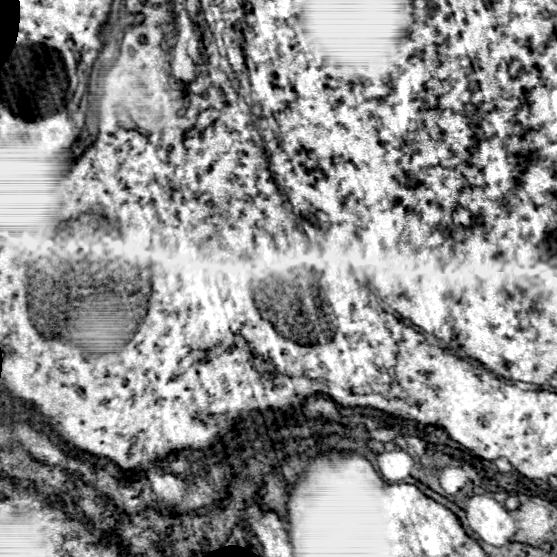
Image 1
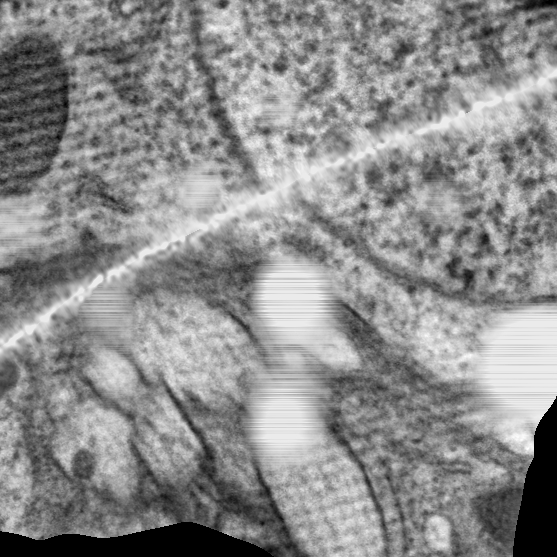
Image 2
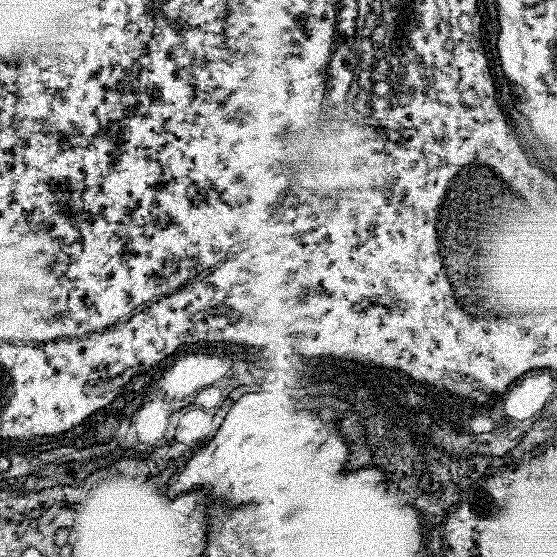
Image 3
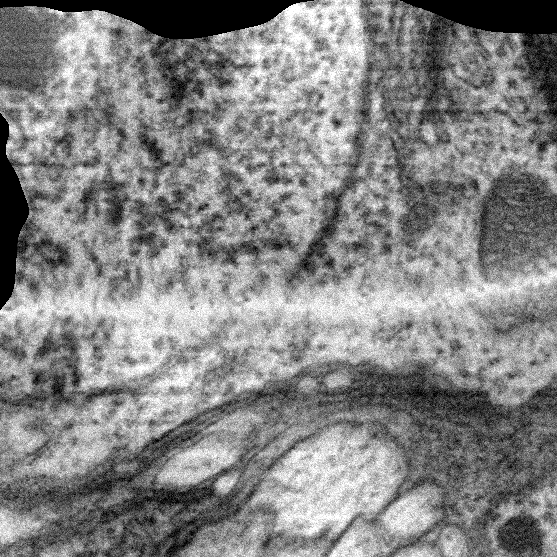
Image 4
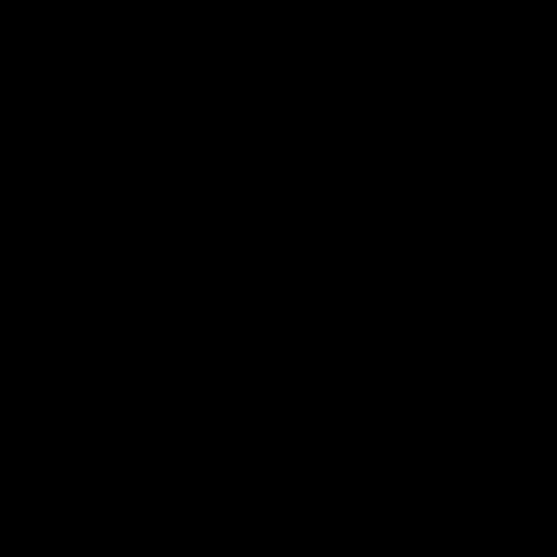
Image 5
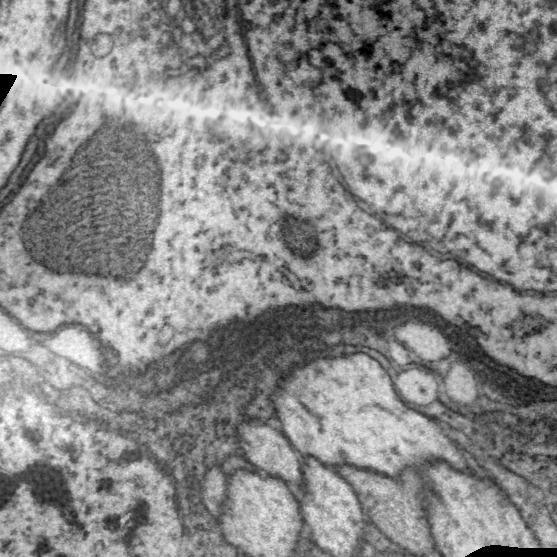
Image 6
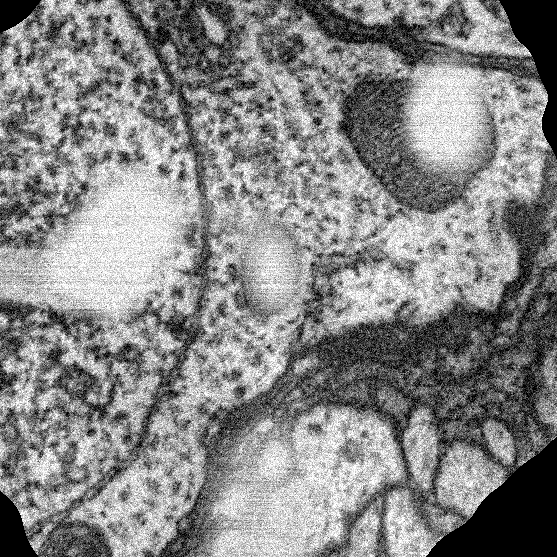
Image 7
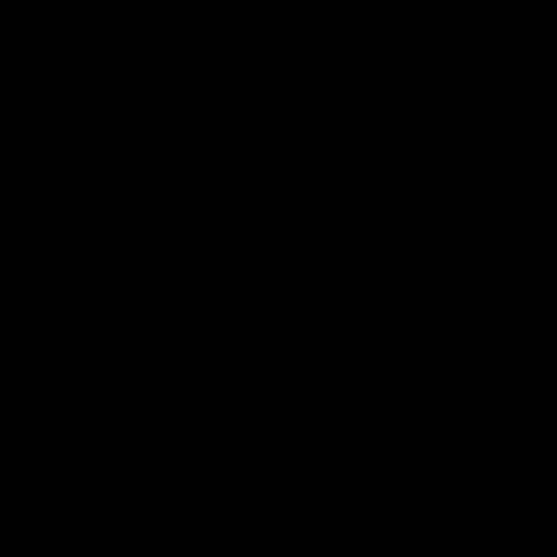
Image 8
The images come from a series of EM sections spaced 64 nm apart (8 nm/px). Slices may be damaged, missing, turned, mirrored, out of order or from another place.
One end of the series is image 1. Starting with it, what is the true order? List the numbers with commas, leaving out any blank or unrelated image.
1, 7, 6, 3, 2, 4

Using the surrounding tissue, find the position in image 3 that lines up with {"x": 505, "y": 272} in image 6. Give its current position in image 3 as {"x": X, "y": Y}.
{"x": 101, "y": 320}

